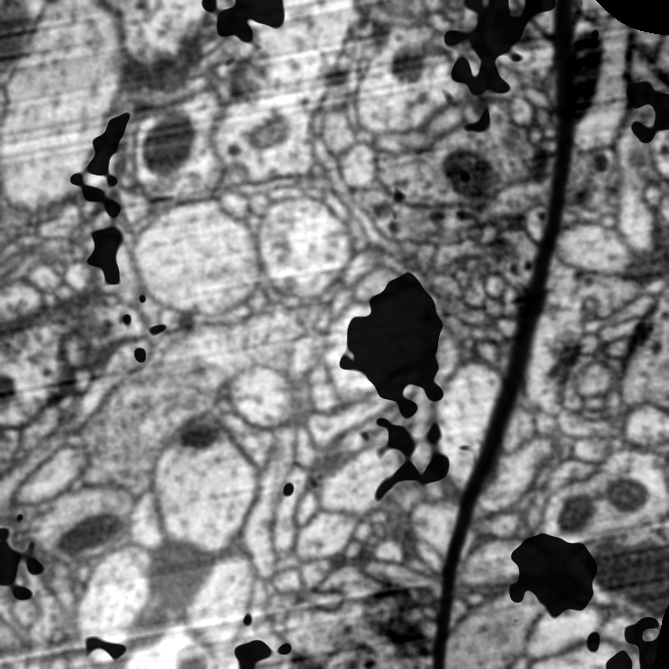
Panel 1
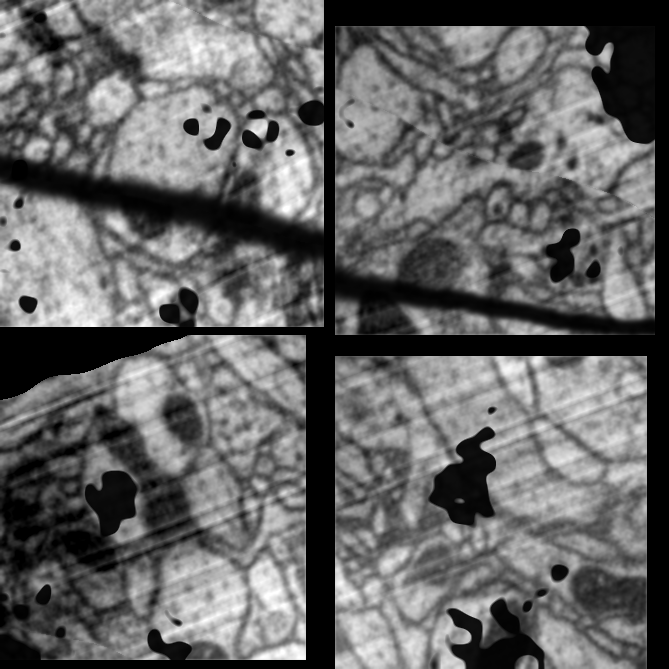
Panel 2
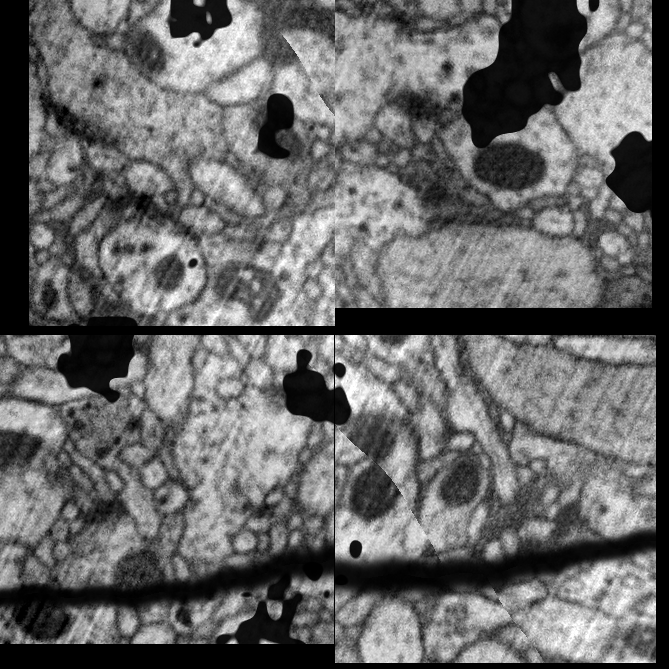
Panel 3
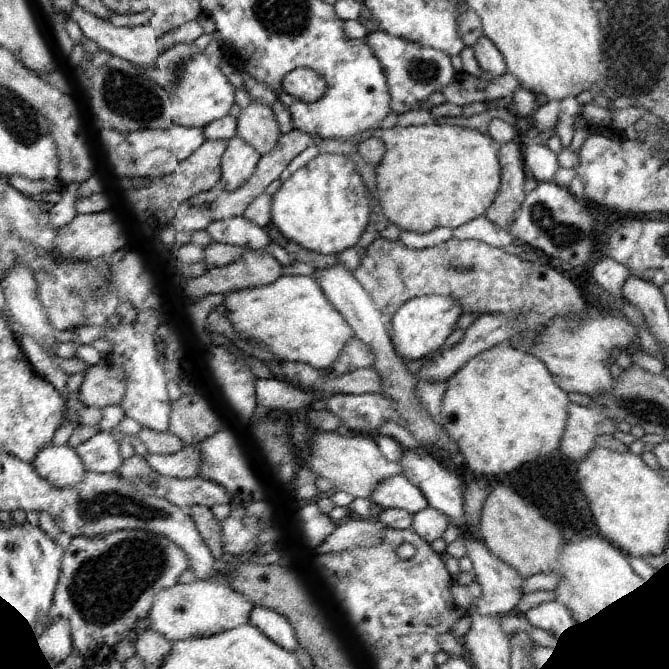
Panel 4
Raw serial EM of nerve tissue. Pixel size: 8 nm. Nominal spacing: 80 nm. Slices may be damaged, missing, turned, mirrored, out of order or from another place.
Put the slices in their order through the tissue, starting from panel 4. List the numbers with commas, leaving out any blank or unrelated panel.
4, 1, 3, 2

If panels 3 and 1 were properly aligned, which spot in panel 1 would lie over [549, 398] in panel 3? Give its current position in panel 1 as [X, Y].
[470, 646]

